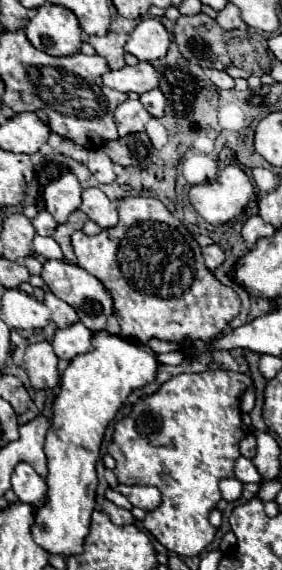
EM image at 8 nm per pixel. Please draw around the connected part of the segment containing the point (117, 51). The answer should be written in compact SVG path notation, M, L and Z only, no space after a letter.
M107 32L105 36L91 36L89 44L95 48L99 56L103 56L109 62L111 70L119 70L125 66L125 50L123 46L127 44L129 36L127 34L115 34Z

